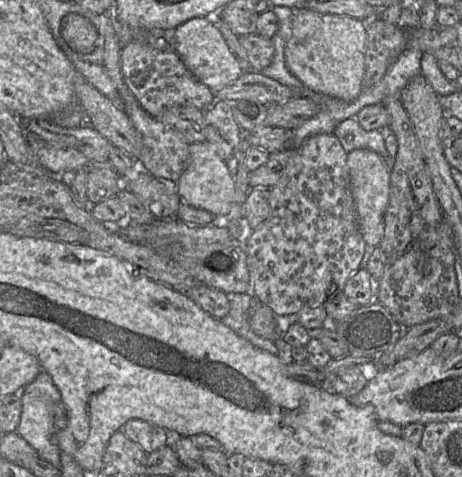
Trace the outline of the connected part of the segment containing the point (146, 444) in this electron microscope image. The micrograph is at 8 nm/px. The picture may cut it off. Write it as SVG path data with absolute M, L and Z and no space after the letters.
M130 419L122 428L124 434L147 454L167 444L168 431L140 419Z

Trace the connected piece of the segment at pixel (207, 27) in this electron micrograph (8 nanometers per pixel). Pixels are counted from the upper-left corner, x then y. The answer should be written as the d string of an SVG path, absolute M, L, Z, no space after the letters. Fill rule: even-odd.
M194 17L175 29L176 53L187 69L213 93L237 80L243 73L217 25L208 17Z

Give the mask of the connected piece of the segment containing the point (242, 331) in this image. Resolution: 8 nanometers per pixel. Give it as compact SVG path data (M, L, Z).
M234 293L227 295L229 298L230 310L221 321L253 346L280 356L275 343L272 340L265 339L255 334L250 326L250 306L253 300L253 294Z

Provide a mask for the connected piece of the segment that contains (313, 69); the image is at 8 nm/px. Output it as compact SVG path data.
M302 6L292 9L292 35L285 46L287 68L316 93L344 101L355 100L361 93L365 70L366 22L348 15L322 14Z

